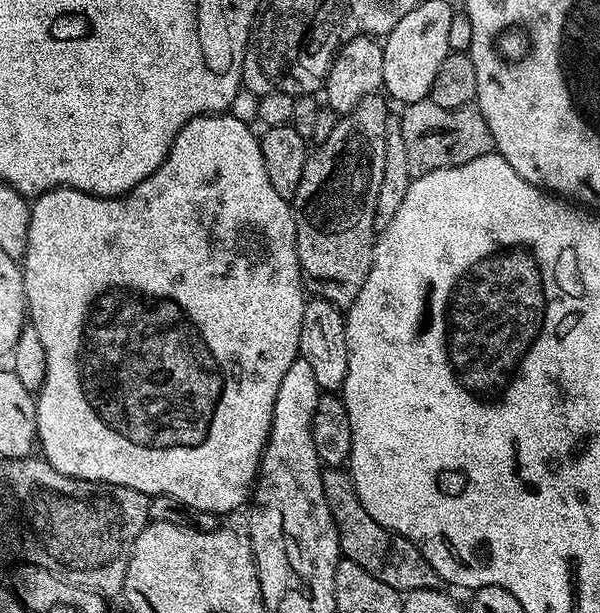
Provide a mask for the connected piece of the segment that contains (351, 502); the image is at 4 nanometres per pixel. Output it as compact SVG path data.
M327 466L322 473L322 484L324 501L328 501L332 521L338 530L338 546L345 558L356 561L356 565L368 569L372 577L384 581L384 585L392 585L392 589L400 593L443 586L436 569L428 565L428 561L422 556L420 549L412 545L412 541L401 537L395 538L386 528L372 521L372 517L368 517L368 509L360 505L360 497L356 493L356 485L352 481L349 470L341 466Z

